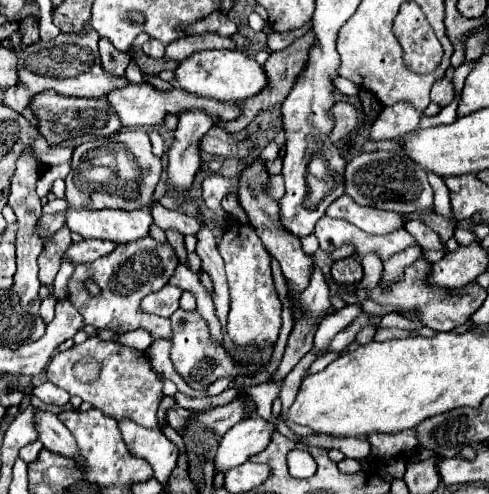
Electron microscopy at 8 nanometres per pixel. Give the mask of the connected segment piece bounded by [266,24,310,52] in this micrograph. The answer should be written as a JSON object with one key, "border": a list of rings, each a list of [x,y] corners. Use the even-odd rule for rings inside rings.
{"border":[[[310,24],[308,26],[302,26],[302,28],[298,28],[298,30],[294,30],[294,32],[276,32],[276,30],[270,30],[268,32],[268,48],[274,52],[274,50],[282,50],[282,48],[286,48],[286,46],[290,46],[296,38],[300,38],[304,32],[308,32],[310,30]]]}

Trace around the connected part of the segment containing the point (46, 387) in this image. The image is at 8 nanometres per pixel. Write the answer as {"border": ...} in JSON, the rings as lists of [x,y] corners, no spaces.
{"border":[[[44,382],[40,386],[36,386],[34,390],[34,396],[38,396],[42,402],[46,404],[54,404],[54,406],[64,406],[68,400],[70,400],[70,394],[50,382]]]}

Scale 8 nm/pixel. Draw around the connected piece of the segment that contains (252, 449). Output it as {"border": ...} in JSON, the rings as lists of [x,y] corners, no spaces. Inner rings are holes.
{"border":[[[252,416],[248,420],[238,422],[218,444],[216,456],[214,456],[214,470],[216,472],[228,472],[234,466],[244,464],[254,454],[262,452],[268,446],[272,434],[272,424],[264,422],[260,416]]]}

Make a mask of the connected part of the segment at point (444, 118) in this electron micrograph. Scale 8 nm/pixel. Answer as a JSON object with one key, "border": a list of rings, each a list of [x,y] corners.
{"border":[[[456,100],[452,102],[452,104],[448,104],[446,108],[442,108],[440,110],[440,114],[436,114],[436,116],[432,116],[432,118],[428,118],[428,116],[422,116],[422,122],[420,122],[420,126],[418,128],[428,128],[428,126],[438,126],[438,124],[450,124],[450,122],[454,122],[458,116],[456,116]]]}

